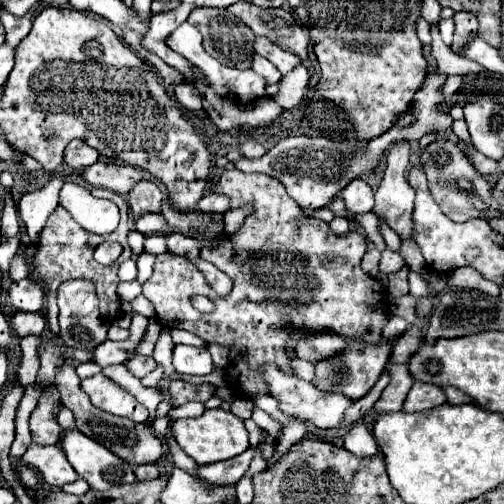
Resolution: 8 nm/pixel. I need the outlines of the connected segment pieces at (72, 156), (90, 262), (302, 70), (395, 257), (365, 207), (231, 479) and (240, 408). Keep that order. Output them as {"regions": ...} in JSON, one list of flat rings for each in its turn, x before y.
{"regions":[[[74,139,68,143,68,147,64,151,64,161,66,161,66,165,70,165,76,171,76,169,82,169,82,167,96,163,98,151,94,147,90,147,86,141]],[[58,205,54,209,54,213,48,217,46,221,46,227,40,231,40,241,36,243,36,253,34,257,30,259,32,267,36,269,38,277,40,277,40,283,46,287,46,293,48,293,48,307,46,307,46,321,48,321,48,327,54,335,58,335,58,315,54,315,54,291,58,289,58,285,62,281,68,281,68,279,92,279,96,283,96,291,98,291,98,297,100,297,100,317,104,321,114,321,116,315,122,313,120,309,120,301,118,301,118,293,116,293,116,287,118,287,118,275,116,275,116,269,122,261,130,259,132,255,132,249,128,245,124,245,124,251,122,255,118,257,118,261,112,265,112,267,100,267,92,253,94,249,104,241,106,237,100,237,100,235,92,235,90,231,82,229,72,217,70,213]],[[300,63,298,67,294,67,290,71,290,75,282,77,280,81,280,91,278,95,274,97,274,101,282,107,282,109,292,109,300,103,302,95,304,95,304,89,308,85,308,71,306,67]],[[392,249,382,251,382,259,380,259,380,271,382,273,396,273,402,267,404,267,404,259,400,257,398,251,392,251]],[[354,179,352,183,348,183,348,187,344,187,344,191,340,191,340,197,344,199,346,209,352,215,372,211,372,207,374,207,374,193,372,193,370,185,362,179]],[[250,447,246,453,238,455,236,459,224,461,224,463,214,463,214,465,202,465,198,467,198,473,202,479,206,479,212,485,218,487,226,487,226,485,234,485,242,479,242,475,248,471,250,461,254,459,254,447]],[[237,398,231,404,231,412,242,420,251,418,254,402,251,399]]]}

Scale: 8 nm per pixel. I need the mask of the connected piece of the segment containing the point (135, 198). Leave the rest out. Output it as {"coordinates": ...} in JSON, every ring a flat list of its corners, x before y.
{"coordinates":[[140,179,130,189,129,204,134,217,146,213,160,213,160,201,162,201,162,191,150,179]]}

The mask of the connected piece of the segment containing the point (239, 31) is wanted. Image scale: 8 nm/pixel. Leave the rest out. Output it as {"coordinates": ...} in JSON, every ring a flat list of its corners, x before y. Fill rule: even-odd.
{"coordinates":[[198,7,196,11,190,13,188,23,192,23,204,37,204,51,218,59,224,65,232,65,236,69,248,69,250,59,254,55,252,43,254,43,254,33,250,27,246,27,238,17,228,13,226,9,210,9,210,7]]}

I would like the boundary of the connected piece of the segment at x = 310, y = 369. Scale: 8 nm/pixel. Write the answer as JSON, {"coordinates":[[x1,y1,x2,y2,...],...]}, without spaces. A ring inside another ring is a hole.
{"coordinates":[[290,361,290,365,292,365,292,369,294,369,294,373,298,375,298,377,302,377,302,379,306,379,306,381,314,381,316,379,316,375,314,375,314,365,312,363,308,363,308,361]]}

